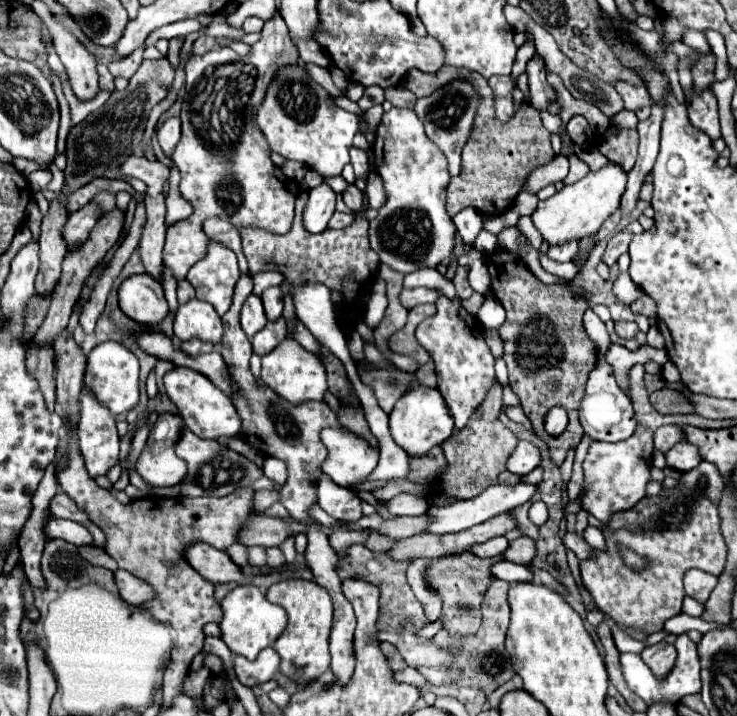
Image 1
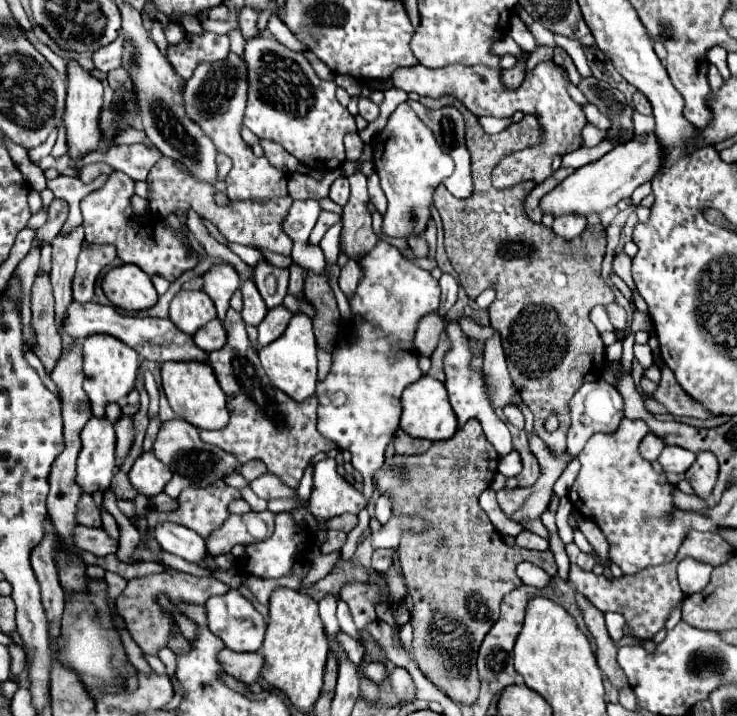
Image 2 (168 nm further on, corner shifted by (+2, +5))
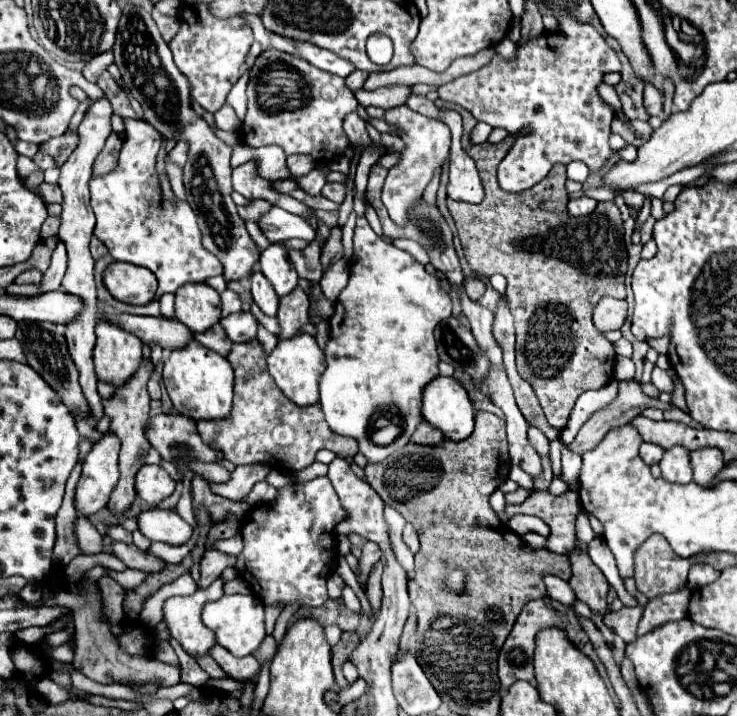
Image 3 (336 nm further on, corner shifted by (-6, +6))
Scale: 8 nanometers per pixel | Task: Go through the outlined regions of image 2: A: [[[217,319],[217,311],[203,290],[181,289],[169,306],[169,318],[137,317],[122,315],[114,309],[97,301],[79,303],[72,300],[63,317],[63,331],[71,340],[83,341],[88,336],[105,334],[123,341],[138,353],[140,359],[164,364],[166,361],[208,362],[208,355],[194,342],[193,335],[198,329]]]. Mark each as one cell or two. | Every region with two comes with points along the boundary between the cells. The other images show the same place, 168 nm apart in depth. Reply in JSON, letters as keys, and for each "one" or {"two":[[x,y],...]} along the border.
{"A":{"two":[[169,317],[179,328],[192,336]]}}

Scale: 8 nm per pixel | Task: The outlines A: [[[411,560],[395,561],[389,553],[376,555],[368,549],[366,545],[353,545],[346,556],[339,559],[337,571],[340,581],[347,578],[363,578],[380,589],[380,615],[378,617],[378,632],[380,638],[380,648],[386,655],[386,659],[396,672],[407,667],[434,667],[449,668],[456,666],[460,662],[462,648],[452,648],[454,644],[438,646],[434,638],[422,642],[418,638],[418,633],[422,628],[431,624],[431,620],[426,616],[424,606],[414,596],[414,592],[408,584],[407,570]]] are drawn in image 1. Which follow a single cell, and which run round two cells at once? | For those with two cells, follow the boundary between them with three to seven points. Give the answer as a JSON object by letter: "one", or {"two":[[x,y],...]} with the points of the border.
{"A":{"two":[[381,641],[388,641],[398,651],[407,666]]}}

